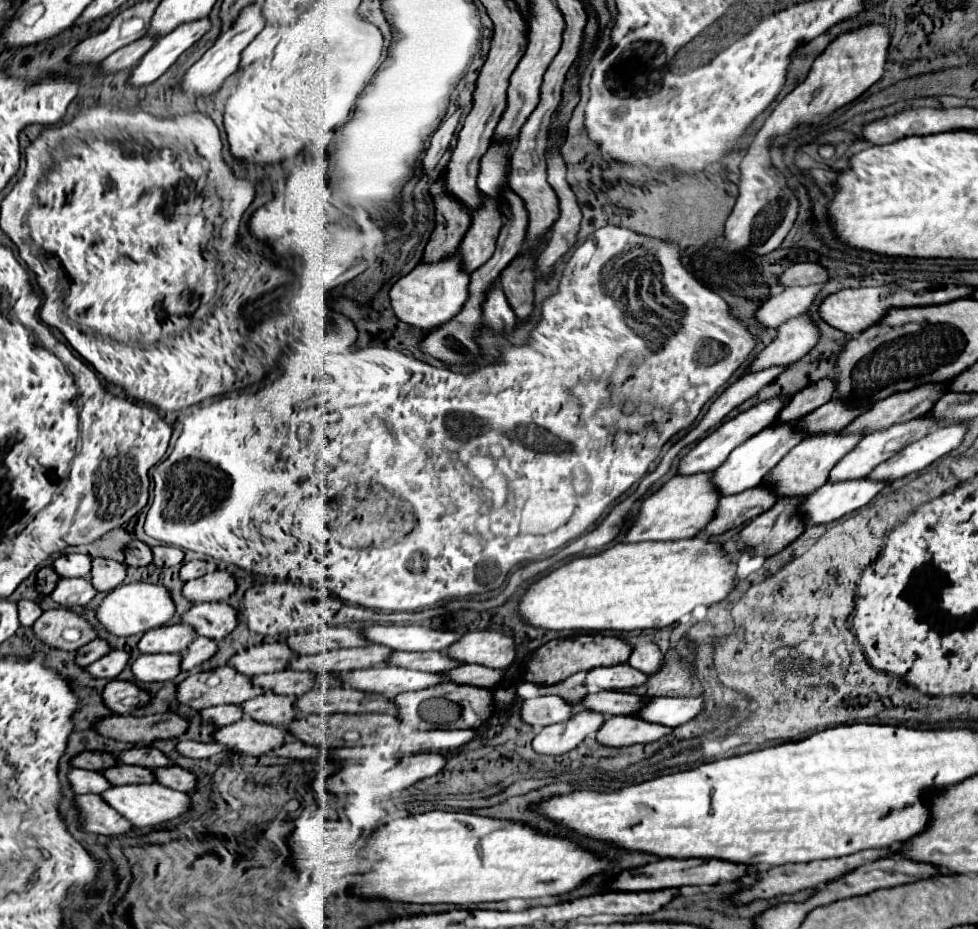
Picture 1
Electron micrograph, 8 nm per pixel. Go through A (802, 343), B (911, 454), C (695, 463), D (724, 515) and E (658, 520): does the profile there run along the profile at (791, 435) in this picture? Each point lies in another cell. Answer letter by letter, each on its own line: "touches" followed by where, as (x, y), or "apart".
A: apart
B: apart
C: touches (740, 445)
D: touches (741, 491)
E: touches (714, 486)

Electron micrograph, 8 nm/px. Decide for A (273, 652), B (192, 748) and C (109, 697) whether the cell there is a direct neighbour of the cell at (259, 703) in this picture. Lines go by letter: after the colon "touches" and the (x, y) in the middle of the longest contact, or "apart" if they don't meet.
A: apart
B: apart
C: apart

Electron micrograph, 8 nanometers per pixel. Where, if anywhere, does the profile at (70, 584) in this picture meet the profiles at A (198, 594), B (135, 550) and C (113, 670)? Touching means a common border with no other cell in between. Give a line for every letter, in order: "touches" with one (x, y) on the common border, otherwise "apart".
A: apart
B: apart
C: apart

